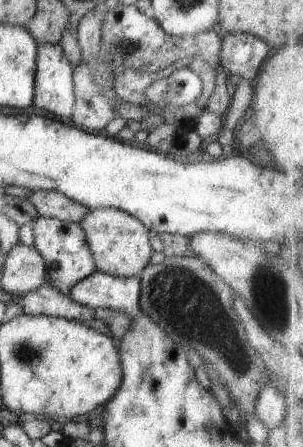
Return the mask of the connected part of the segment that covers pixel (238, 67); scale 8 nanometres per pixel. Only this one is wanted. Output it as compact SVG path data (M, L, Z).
M249 34L222 35L221 61L228 75L238 74L250 82L256 78L264 59L272 53L269 46Z

